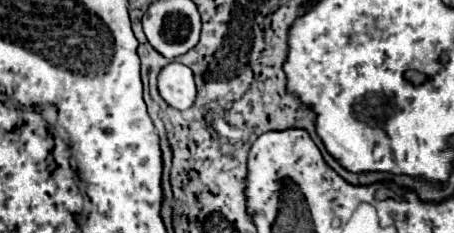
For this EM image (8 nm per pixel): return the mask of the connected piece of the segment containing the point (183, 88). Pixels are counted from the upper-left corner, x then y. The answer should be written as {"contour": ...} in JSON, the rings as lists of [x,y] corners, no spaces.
{"contour":[[[177,62],[167,64],[159,74],[159,94],[169,106],[177,110],[191,108],[197,98],[197,88],[191,68]]]}

